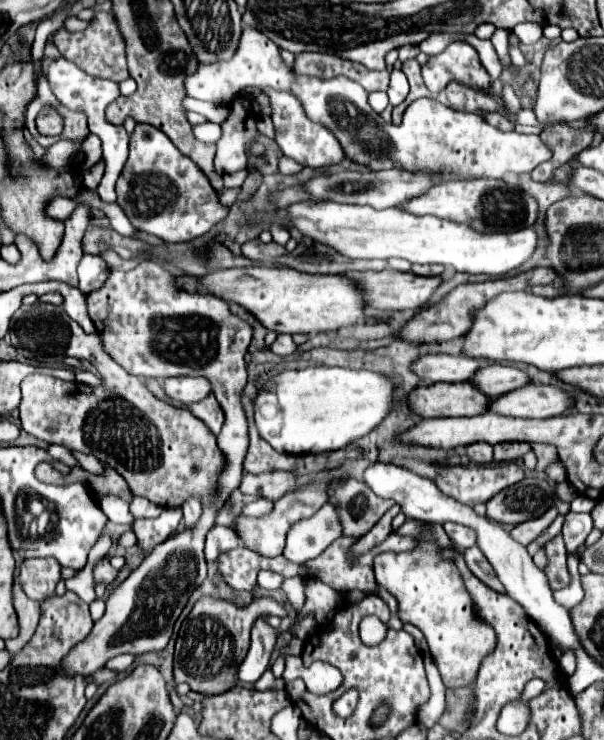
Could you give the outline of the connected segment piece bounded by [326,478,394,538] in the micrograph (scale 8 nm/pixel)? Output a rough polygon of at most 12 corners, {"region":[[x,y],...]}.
{"region":[[354,478],[332,480],[342,536],[362,538],[394,506]]}

